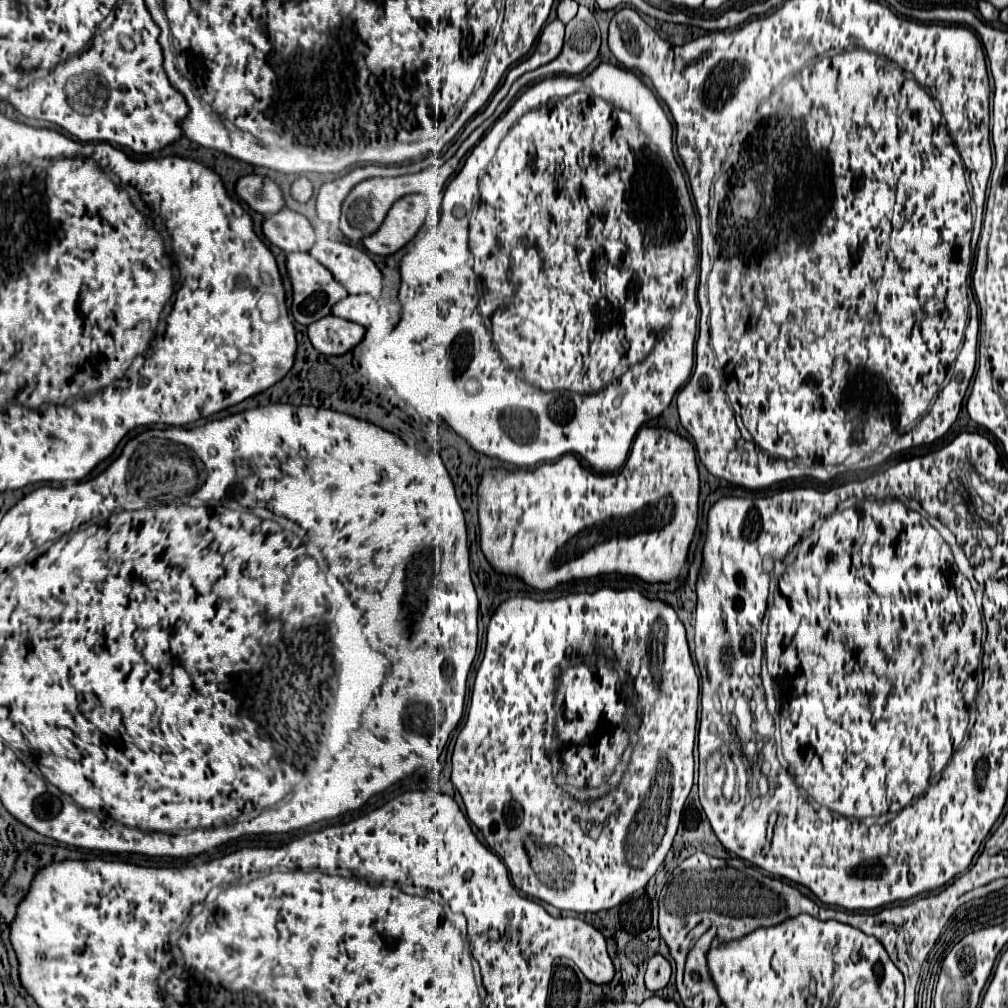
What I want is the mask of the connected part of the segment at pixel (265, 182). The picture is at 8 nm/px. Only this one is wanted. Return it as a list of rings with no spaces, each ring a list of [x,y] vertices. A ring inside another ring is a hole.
[[[242,176],[238,178],[234,192],[240,202],[248,204],[252,210],[270,216],[272,212],[278,212],[284,208],[284,198],[280,188],[270,180],[270,178],[260,178],[260,176]]]

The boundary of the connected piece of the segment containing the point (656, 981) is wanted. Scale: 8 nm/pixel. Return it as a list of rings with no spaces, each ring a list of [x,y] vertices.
[[[660,954],[652,956],[650,962],[648,962],[646,980],[644,980],[644,982],[646,982],[646,988],[648,988],[650,992],[662,990],[662,988],[668,984],[670,974],[672,974],[672,970],[670,970],[670,962],[668,962],[666,958],[662,958]]]

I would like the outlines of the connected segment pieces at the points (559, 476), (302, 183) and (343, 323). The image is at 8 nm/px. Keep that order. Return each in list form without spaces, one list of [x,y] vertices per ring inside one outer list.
[[[642,428],[632,444],[630,458],[626,460],[624,468],[614,474],[594,474],[590,468],[584,468],[582,462],[574,456],[562,456],[556,462],[546,462],[536,466],[534,470],[516,470],[508,472],[502,468],[488,470],[482,476],[478,496],[480,496],[480,540],[482,540],[482,552],[490,560],[490,564],[504,574],[514,574],[520,576],[526,584],[538,588],[538,590],[550,590],[558,582],[568,582],[572,578],[590,578],[598,574],[608,574],[608,572],[620,572],[620,574],[634,574],[646,582],[668,582],[672,580],[680,568],[686,562],[688,546],[698,522],[698,492],[700,492],[700,478],[698,478],[698,464],[696,464],[696,452],[694,446],[668,430],[654,430],[654,428]]]
[[[300,176],[290,184],[290,194],[296,202],[306,202],[312,196],[312,184],[308,178]]]
[[[334,314],[324,316],[308,326],[312,346],[322,354],[340,356],[354,348],[364,338],[364,328],[350,320],[342,320]]]

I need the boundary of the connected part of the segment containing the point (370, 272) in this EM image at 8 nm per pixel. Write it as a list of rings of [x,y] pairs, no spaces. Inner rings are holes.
[[[318,238],[310,254],[326,266],[348,294],[378,294],[382,274],[370,256],[354,246]]]

